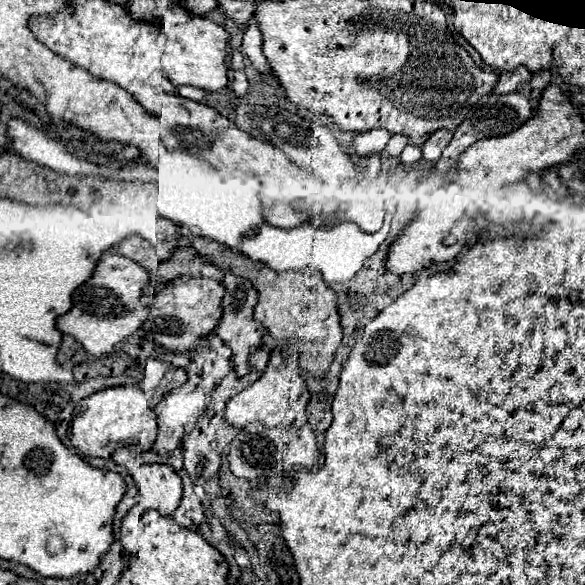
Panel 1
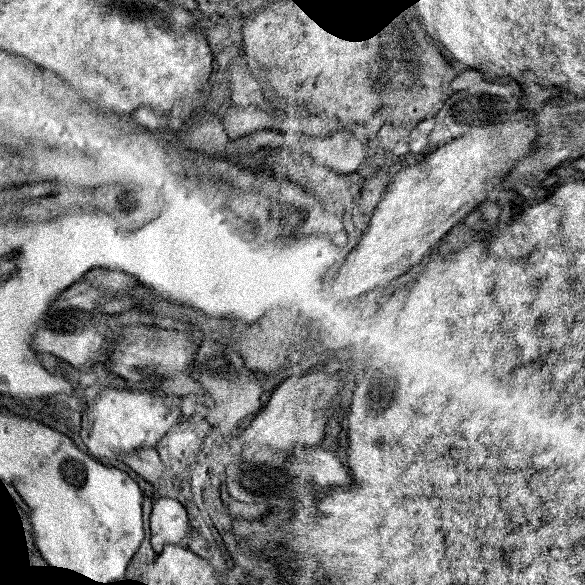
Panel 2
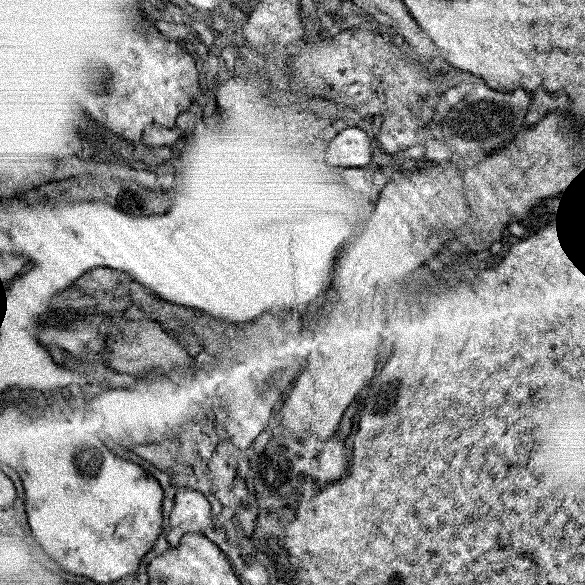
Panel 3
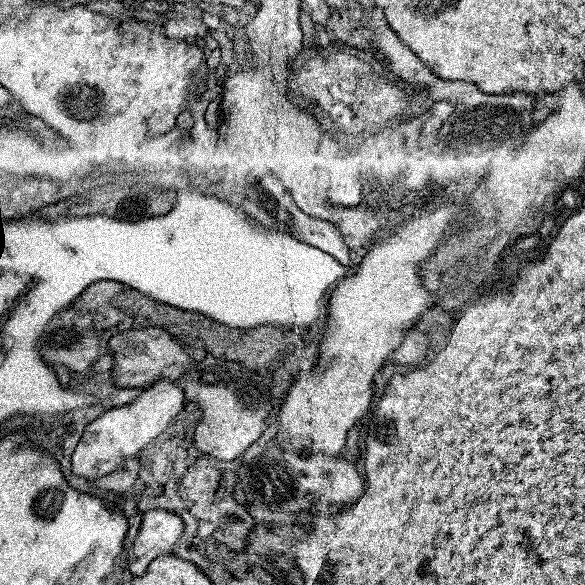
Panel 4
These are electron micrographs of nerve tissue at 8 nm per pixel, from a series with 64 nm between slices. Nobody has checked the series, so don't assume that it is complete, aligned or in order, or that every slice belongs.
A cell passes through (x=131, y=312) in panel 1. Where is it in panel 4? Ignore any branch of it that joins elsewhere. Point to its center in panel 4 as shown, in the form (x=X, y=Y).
(x=67, y=338)

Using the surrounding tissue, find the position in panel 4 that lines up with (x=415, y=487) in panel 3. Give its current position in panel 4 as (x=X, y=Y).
(x=434, y=478)

